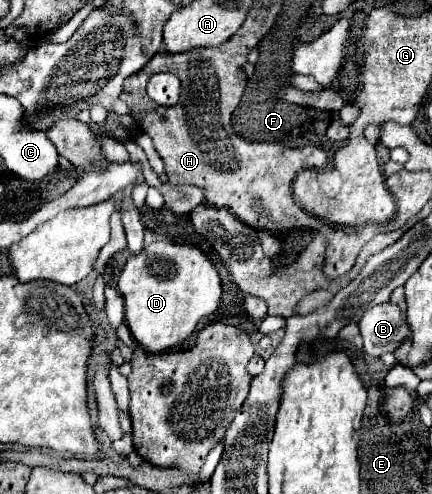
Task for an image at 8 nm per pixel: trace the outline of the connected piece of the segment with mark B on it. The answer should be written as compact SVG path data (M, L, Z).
M394 302L370 306L358 322L368 356L382 356L400 348L410 338L410 326L402 318L402 310Z

